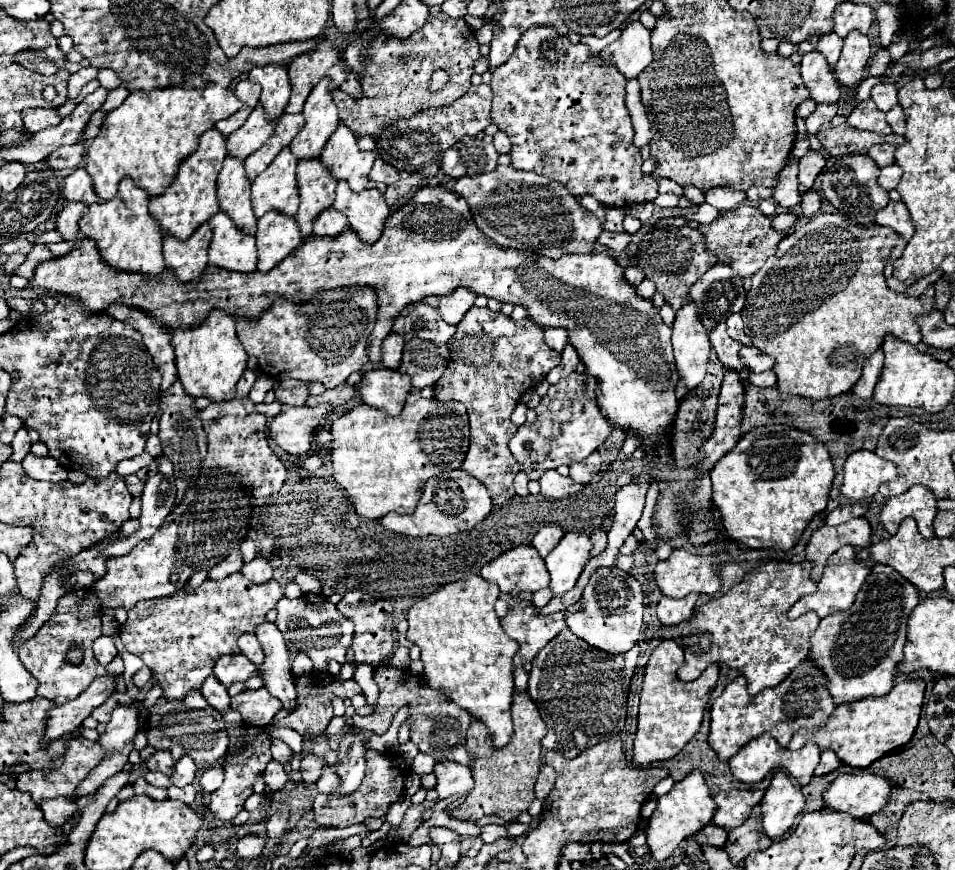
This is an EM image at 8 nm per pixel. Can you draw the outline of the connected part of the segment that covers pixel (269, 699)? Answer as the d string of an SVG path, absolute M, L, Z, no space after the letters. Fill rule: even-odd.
M264 687L256 689L256 691L242 691L242 693L234 695L230 705L236 711L240 711L242 719L248 725L256 725L256 727L268 725L272 721L272 717L282 709L280 701L276 697L272 697L270 691Z

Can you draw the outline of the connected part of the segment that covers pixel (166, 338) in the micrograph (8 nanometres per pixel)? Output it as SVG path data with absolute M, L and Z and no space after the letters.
M112 303L110 307L104 309L104 313L118 321L130 323L136 331L140 331L140 335L144 337L144 345L150 351L154 365L158 367L158 371L162 375L160 389L166 391L176 379L176 365L174 365L170 333L166 333L160 327L160 323L154 323L150 317L146 317L144 311L140 311L136 307L128 307L124 303Z

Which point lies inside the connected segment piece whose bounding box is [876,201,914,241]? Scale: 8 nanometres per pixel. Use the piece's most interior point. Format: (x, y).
(895, 215)

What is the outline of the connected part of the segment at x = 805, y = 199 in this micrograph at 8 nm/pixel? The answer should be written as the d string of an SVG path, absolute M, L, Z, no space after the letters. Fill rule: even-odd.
M814 189L806 191L806 193L802 195L802 201L800 201L800 211L802 211L802 215L804 215L804 217L812 217L814 213L818 213L818 209L820 209L820 195L818 195Z

